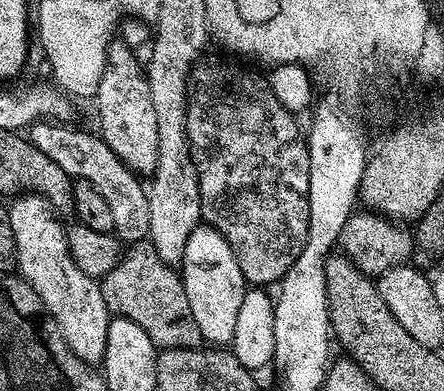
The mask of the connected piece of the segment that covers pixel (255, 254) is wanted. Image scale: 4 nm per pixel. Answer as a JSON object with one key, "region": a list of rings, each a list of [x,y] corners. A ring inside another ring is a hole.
{"region":[[[206,58],[198,62],[189,72],[189,109],[187,112],[187,130],[189,133],[189,155],[197,170],[199,181],[199,193],[201,194],[201,218],[210,227],[222,235],[231,245],[235,257],[239,261],[239,269],[243,273],[246,284],[265,285],[261,283],[273,283],[285,278],[293,263],[303,253],[307,241],[307,229],[309,228],[309,144],[306,136],[301,135],[301,127],[297,124],[298,116],[279,101],[273,92],[273,84],[268,78],[256,75],[253,71],[244,71],[233,63],[220,63],[217,59]]]}

